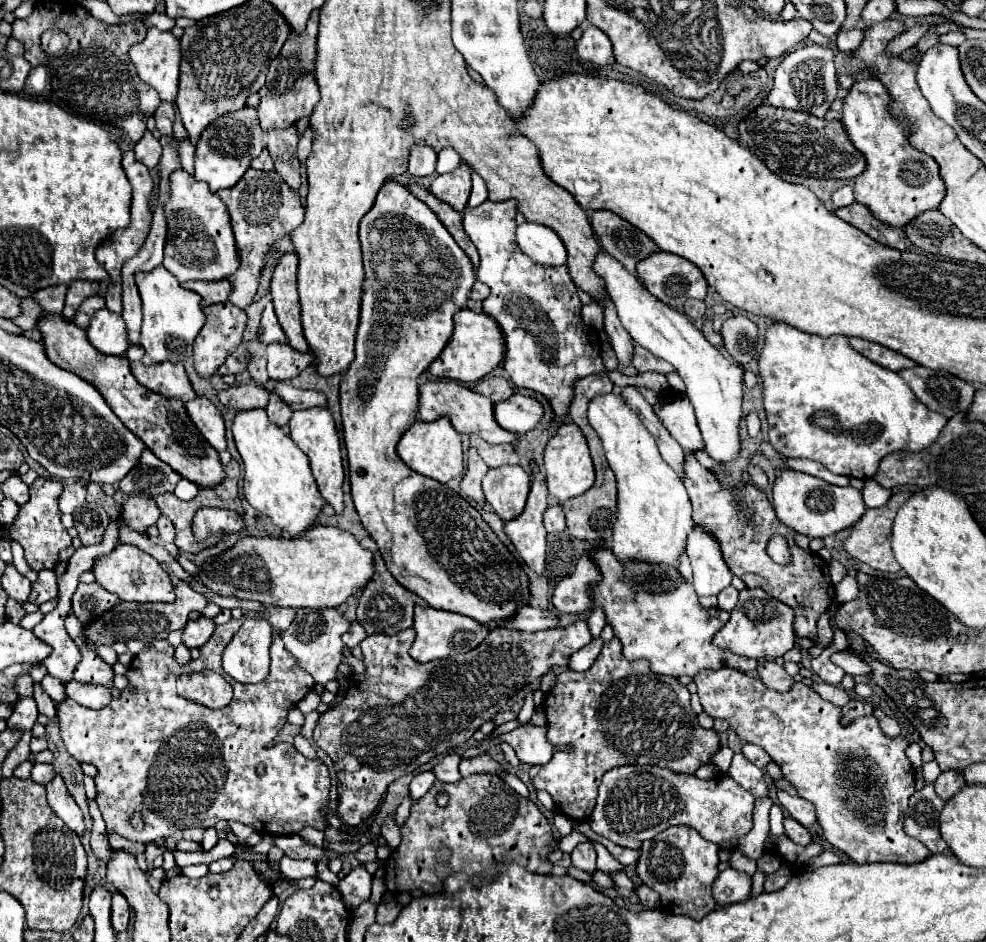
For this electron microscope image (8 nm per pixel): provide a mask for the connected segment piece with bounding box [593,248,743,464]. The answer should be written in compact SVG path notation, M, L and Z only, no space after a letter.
M605 248L599 250L593 262L593 272L599 274L599 278L603 280L605 290L613 300L619 320L623 328L629 332L629 336L657 358L663 358L669 364L673 364L677 374L683 378L687 386L687 398L695 408L695 416L703 434L705 452L723 464L727 464L727 460L735 460L741 450L739 420L743 416L741 412L743 370L739 366L733 366L717 348L713 348L685 314L669 308L653 294L649 294L649 290L645 290L639 284L637 276L631 274L627 268L623 268L619 260L613 260Z

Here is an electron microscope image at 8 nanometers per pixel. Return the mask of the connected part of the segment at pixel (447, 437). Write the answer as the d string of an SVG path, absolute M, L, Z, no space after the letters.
M441 416L435 422L423 422L417 420L399 440L397 454L401 460L415 472L435 478L437 482L449 482L451 478L459 476L463 472L463 452L461 452L461 436L455 432L447 416Z

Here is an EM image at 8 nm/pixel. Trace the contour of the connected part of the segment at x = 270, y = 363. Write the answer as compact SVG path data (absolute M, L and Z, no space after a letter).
M287 342L267 346L267 372L275 380L295 378L303 368L313 362L313 352L297 352Z

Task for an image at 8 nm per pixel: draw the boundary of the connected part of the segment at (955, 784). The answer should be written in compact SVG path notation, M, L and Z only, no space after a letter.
M961 770L941 772L939 778L935 780L935 792L937 792L943 800L949 800L963 784L965 784L965 778L963 778L963 772L961 772Z

